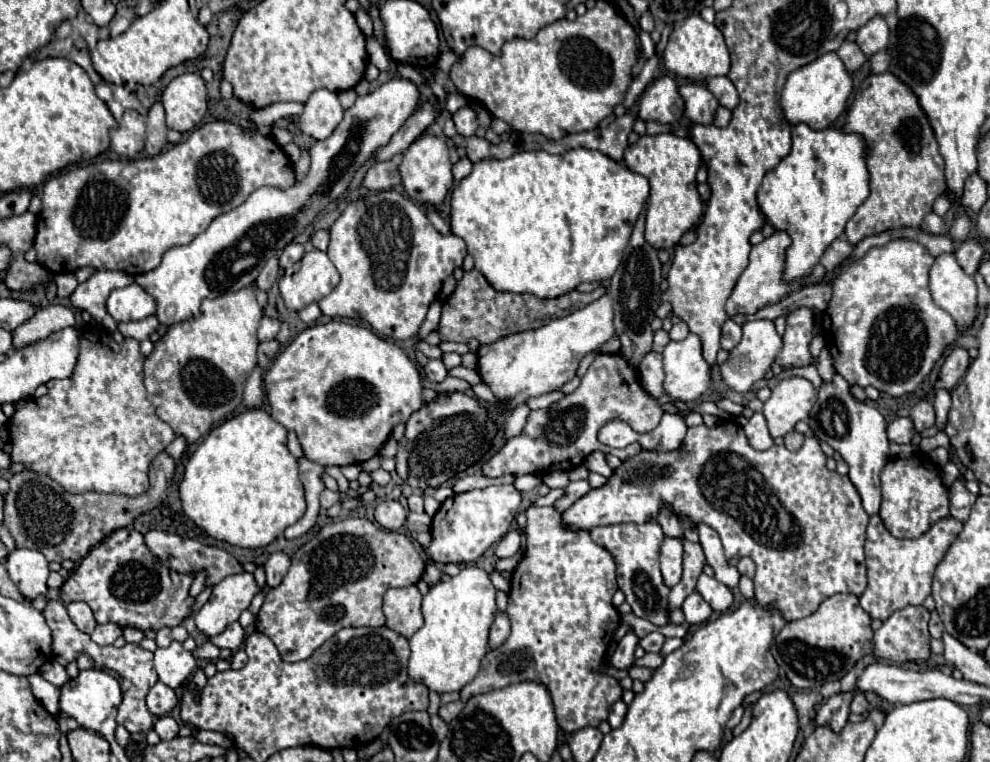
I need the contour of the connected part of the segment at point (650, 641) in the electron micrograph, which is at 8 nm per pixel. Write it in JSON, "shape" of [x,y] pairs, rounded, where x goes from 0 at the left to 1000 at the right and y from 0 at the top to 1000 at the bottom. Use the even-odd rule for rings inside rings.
{"shape":[[[656,831],[654,836],[649,836],[649,839],[645,841],[645,846],[647,846],[652,854],[666,857],[668,849],[670,849],[670,841],[672,841],[672,836],[670,836],[668,831]]]}

